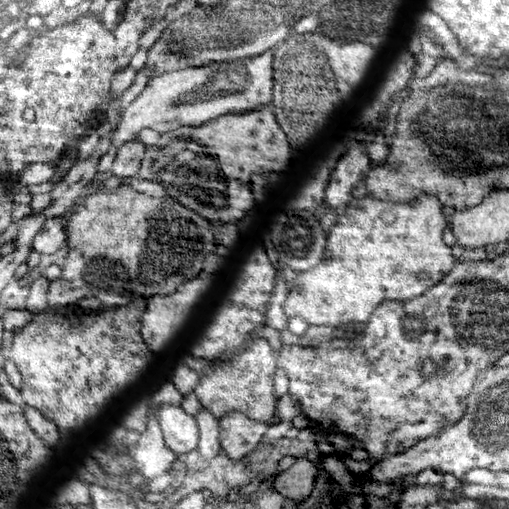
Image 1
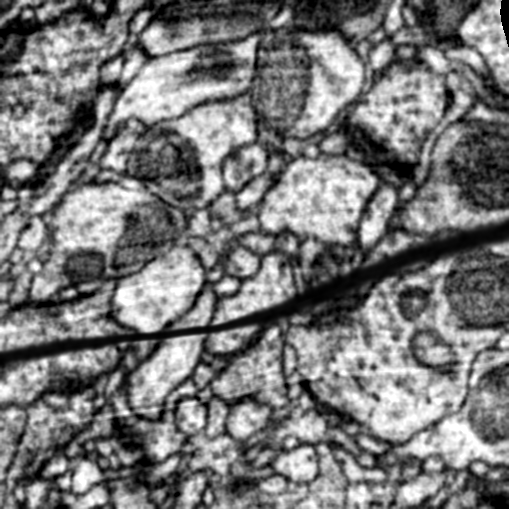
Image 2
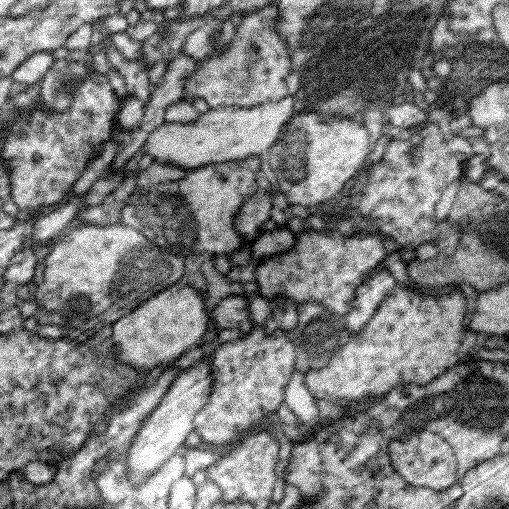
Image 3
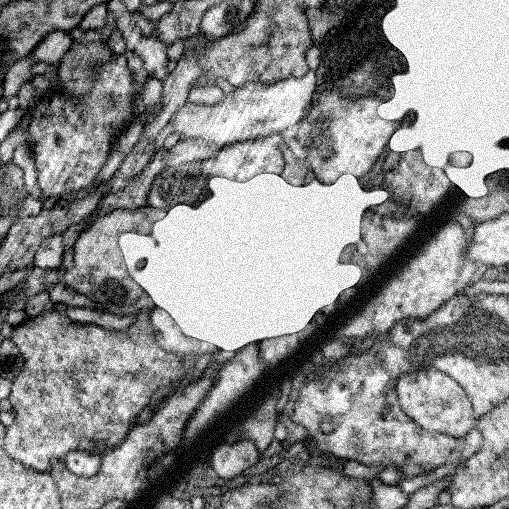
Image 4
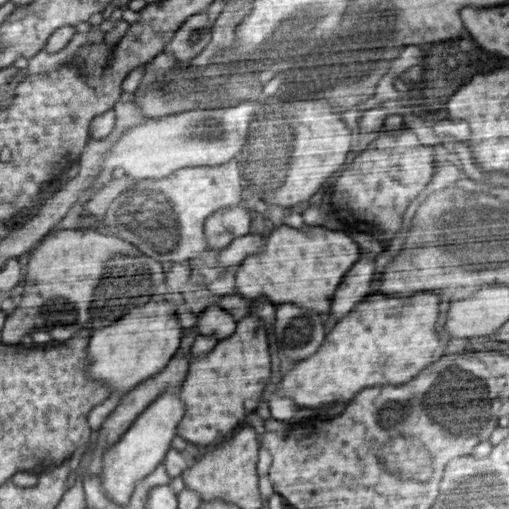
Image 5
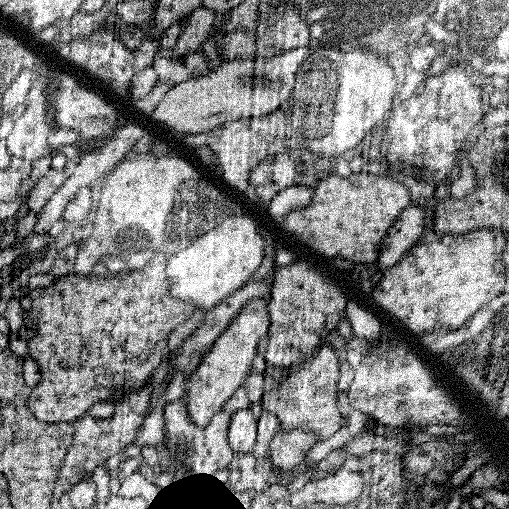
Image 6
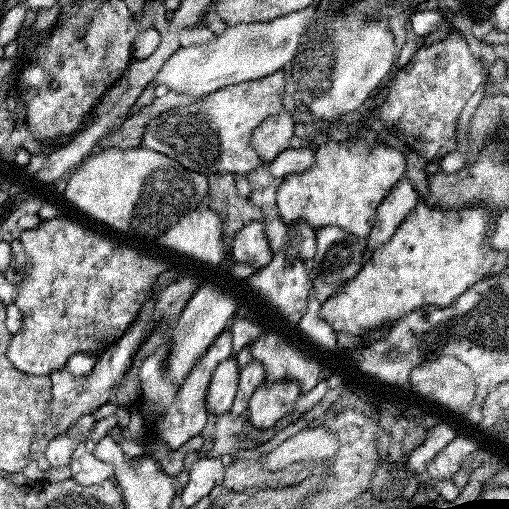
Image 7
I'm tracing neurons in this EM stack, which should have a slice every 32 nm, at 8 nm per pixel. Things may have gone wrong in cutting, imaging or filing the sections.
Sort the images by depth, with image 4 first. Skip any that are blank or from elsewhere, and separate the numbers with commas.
4, 3, 7, 6, 5, 2, 1

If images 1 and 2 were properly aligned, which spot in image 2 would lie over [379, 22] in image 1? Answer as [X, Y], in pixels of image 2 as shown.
[351, 6]

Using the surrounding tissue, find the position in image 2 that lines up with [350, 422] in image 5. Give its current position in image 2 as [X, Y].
[373, 310]

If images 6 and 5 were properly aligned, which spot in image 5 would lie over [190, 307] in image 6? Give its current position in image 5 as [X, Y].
[110, 385]

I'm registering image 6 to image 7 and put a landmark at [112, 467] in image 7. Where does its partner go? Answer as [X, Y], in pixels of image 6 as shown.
[141, 503]

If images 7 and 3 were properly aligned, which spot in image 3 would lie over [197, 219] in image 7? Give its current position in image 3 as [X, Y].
[175, 296]

